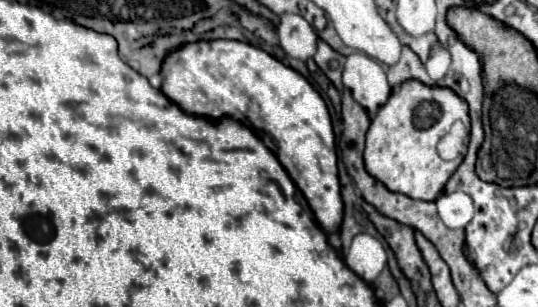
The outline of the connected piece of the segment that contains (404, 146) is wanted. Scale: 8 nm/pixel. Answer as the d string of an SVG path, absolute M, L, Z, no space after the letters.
M414 80L404 82L390 94L390 100L386 106L382 106L382 110L378 110L366 132L366 170L390 192L400 192L414 200L434 202L444 190L450 174L462 162L462 156L456 160L442 160L436 152L438 140L450 130L456 120L464 122L464 126L470 126L466 102L458 98L450 88L428 88L422 82Z

